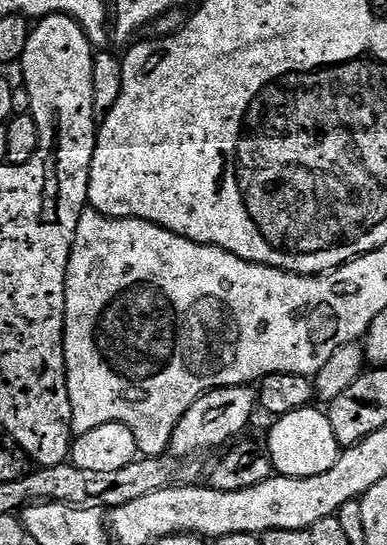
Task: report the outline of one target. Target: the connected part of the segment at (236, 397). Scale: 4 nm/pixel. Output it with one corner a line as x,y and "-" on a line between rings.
253,386
217,387
215,391
204,393
190,406
188,413
180,417
170,438
169,454
175,459
189,459
201,456
201,451
210,451
213,447
222,449
233,444
241,436
238,434
249,425
254,411
256,412
256,391

